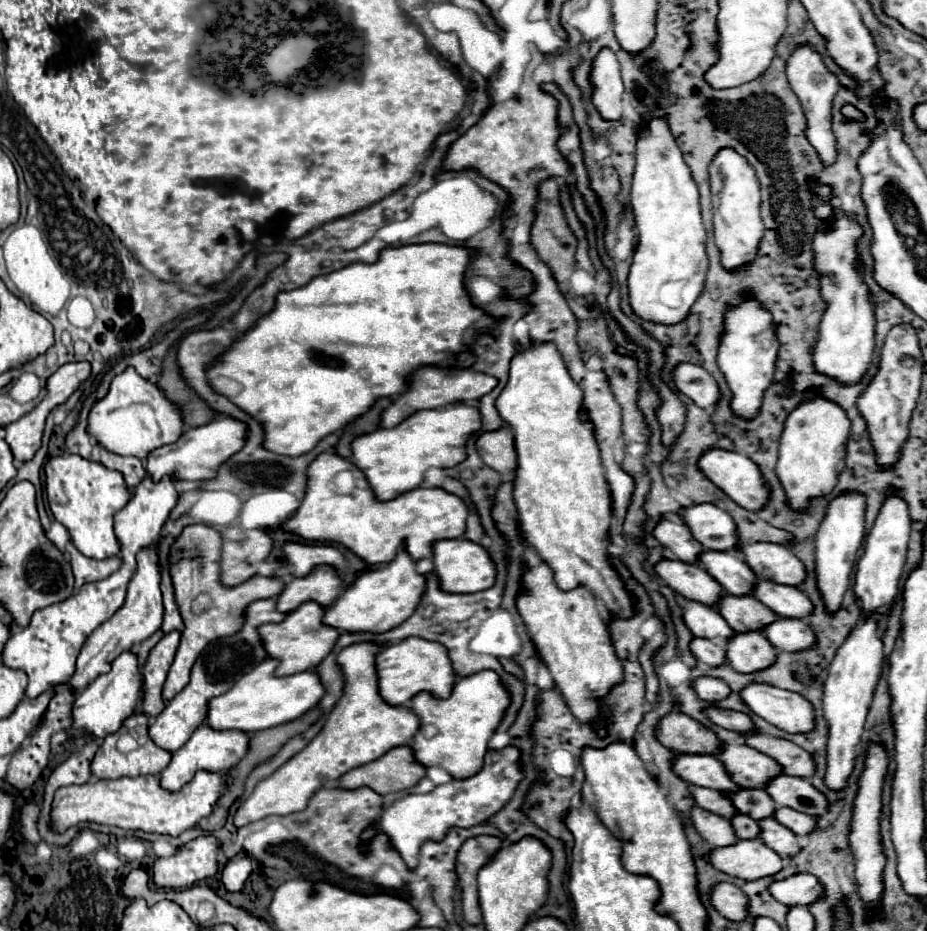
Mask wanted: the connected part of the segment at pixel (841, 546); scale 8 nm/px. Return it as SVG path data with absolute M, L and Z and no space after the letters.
M839 495L829 503L827 515L817 531L815 539L815 573L817 573L817 591L823 599L825 611L829 615L837 613L841 607L841 599L851 583L853 565L857 559L857 551L863 543L865 527L863 527L863 499L859 495Z

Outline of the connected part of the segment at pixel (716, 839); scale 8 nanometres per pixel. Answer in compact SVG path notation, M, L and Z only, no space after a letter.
M695 805L691 809L691 819L693 819L697 833L711 847L725 847L727 843L735 843L735 839L737 839L735 831L731 831L731 823L727 823L727 819L721 815L715 815L715 813L705 811Z

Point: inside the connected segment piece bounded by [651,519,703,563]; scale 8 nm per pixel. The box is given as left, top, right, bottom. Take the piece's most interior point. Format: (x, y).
(674, 536)

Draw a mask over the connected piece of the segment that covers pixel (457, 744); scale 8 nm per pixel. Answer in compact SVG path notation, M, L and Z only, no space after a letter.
M479 671L457 679L453 693L447 699L435 699L427 693L417 693L411 699L411 711L419 717L421 727L409 743L415 761L423 767L437 765L453 779L467 779L475 775L475 771L483 767L489 737L499 727L509 701L509 693L503 689L497 673L493 671Z

